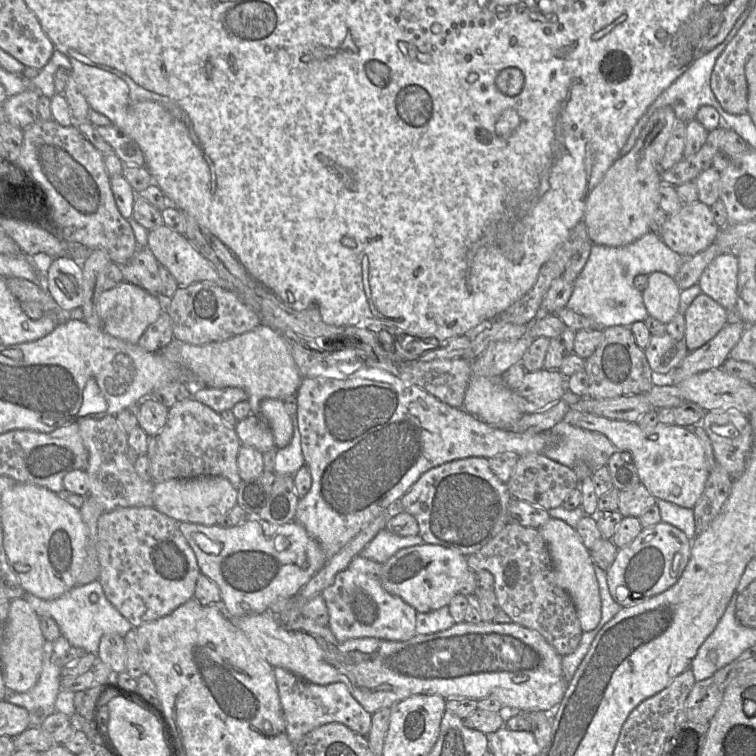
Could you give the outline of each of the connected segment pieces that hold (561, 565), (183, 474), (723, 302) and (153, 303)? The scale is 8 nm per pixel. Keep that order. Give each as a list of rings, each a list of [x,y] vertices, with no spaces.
[[[551,517],[538,529],[548,547],[555,584],[566,591],[573,600],[582,631],[593,630],[601,619],[602,611],[599,586],[590,550],[585,547],[575,528],[561,519]]]
[[[190,396],[169,408],[165,426],[157,434],[149,437],[146,455],[150,460],[152,479],[155,483],[175,478],[222,476],[237,489],[242,482],[237,466],[241,445],[235,429],[228,426],[218,412]]]
[[[719,254],[702,272],[697,283],[701,291],[725,309],[736,306],[738,257]]]
[[[125,281],[103,291],[98,300],[98,316],[102,322],[102,330],[131,344],[138,343],[146,328],[158,319],[164,309],[165,302],[161,297]]]

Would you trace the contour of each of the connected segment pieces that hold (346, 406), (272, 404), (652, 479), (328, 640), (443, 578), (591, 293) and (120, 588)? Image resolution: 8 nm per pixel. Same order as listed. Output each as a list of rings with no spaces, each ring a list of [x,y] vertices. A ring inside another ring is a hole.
[[[325,377],[303,378],[297,390],[296,397],[297,412],[295,415],[301,436],[301,449],[304,456],[305,466],[311,474],[312,481],[309,492],[299,499],[294,521],[301,524],[307,533],[317,541],[328,559],[336,555],[354,536],[377,516],[392,510],[394,507],[399,509],[398,503],[400,499],[424,473],[432,468],[454,460],[471,457],[491,459],[503,453],[516,453],[519,456],[529,453],[543,454],[543,451],[546,450],[550,443],[555,443],[555,437],[550,434],[549,431],[543,433],[515,433],[511,430],[502,430],[491,427],[475,416],[467,413],[463,408],[452,408],[423,389],[415,385],[406,384],[401,380],[395,382],[382,382],[364,378],[348,380],[330,379]]]
[[[272,398],[262,400],[259,415],[270,426],[276,447],[287,446],[292,439],[293,427],[291,416],[287,413],[283,401]]]
[[[571,409],[563,418],[566,423],[585,430],[605,435],[611,443],[632,455],[633,463],[637,469],[640,482],[656,498],[674,503],[684,508],[693,509],[702,495],[705,483],[709,477],[709,470],[703,446],[697,435],[686,427],[658,423],[654,429],[641,429],[637,423],[610,420],[605,417]]]
[[[268,610],[232,618],[236,626],[249,638],[254,647],[273,667],[281,667],[304,680],[327,685],[344,683],[351,695],[371,715],[382,708],[391,708],[399,701],[413,695],[440,695],[447,699],[474,699],[494,697],[502,707],[512,711],[557,711],[569,683],[562,672],[562,656],[536,630],[516,623],[483,622],[455,623],[449,629],[426,635],[415,635],[405,641],[377,638],[356,638],[338,641],[328,626],[319,626],[300,616],[292,623],[282,624]]]
[[[426,544],[399,550],[382,564],[380,580],[390,594],[400,597],[419,613],[427,613],[447,606],[471,571],[467,557],[440,545]]]
[[[648,232],[635,242],[622,247],[593,244],[565,307],[591,318],[600,329],[613,326],[630,328],[633,323],[644,322],[649,316],[642,293],[634,287],[634,278],[640,274],[648,276],[653,272],[663,272],[674,279],[684,260],[684,257],[672,251],[654,232]]]
[[[118,507],[100,515],[96,550],[100,563],[98,580],[109,602],[133,628],[164,617],[194,598],[200,575],[195,554],[179,529],[179,522],[152,507]]]

